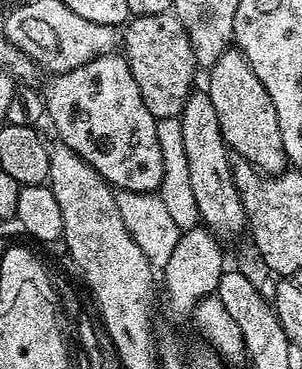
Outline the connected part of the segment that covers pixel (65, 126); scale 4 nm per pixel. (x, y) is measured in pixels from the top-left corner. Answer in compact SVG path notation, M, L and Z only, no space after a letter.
M124 54L100 55L87 65L71 69L66 75L54 74L53 79L43 87L45 109L48 122L53 122L57 130L56 138L66 143L83 161L90 163L102 179L114 188L135 193L157 193L163 181L163 153L159 149L157 137L157 120L153 118L151 109L143 105L143 97L139 94L139 85L135 85L135 77L131 77L131 69L127 65Z

